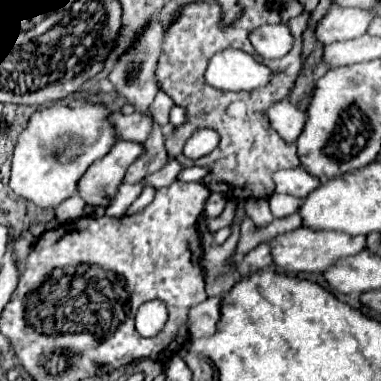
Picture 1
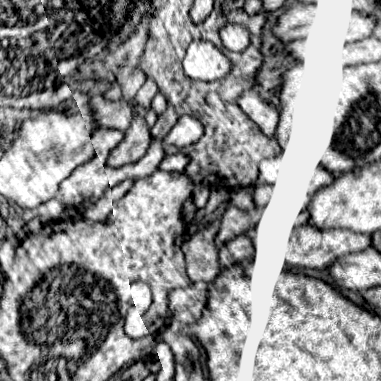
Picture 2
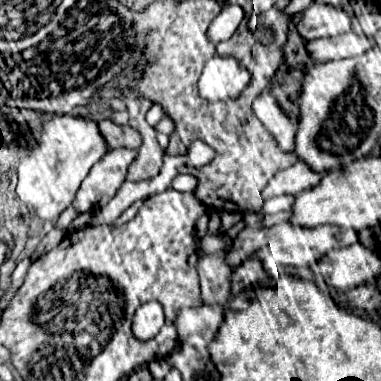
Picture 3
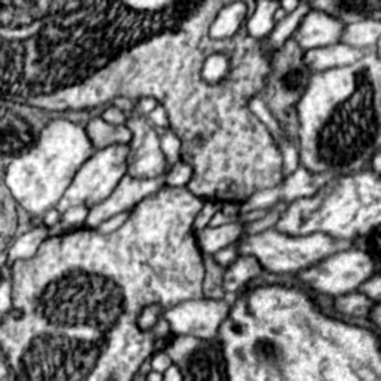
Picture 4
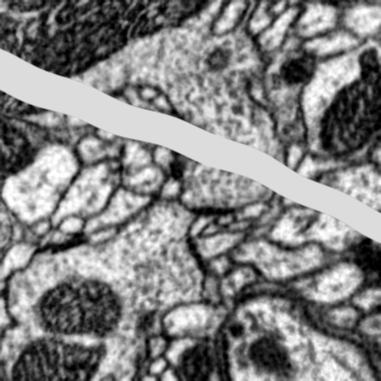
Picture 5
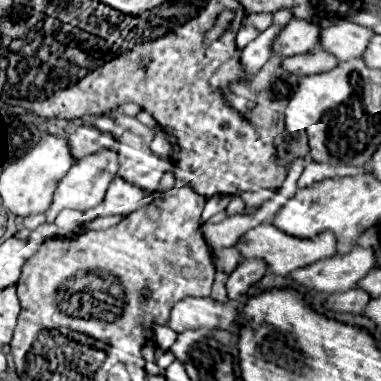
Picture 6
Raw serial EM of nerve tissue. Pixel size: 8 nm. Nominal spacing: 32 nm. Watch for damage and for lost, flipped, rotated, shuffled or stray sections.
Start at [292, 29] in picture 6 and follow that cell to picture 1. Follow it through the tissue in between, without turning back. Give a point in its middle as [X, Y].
[340, 24]

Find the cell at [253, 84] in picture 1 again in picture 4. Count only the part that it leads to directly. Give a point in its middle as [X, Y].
[218, 65]

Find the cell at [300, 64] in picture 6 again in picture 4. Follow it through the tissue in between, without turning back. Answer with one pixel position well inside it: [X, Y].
[324, 59]

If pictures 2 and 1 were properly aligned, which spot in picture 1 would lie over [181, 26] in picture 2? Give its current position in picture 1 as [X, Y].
[200, 38]

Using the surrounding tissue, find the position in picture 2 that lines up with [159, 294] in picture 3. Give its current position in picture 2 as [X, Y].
[146, 276]

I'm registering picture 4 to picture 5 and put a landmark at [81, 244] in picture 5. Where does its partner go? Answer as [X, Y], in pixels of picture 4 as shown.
[85, 235]

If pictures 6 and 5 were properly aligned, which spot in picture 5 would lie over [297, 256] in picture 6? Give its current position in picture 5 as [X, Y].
[286, 268]

